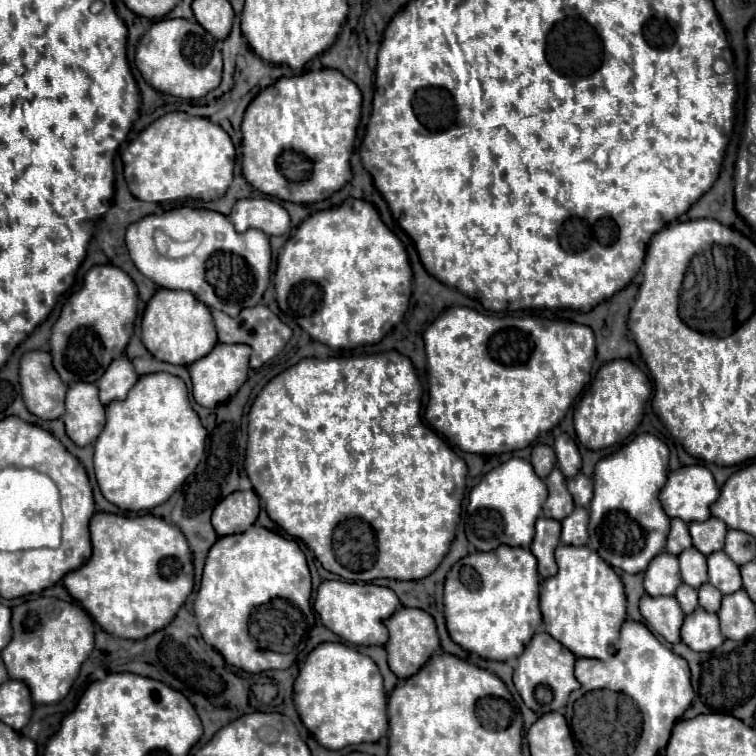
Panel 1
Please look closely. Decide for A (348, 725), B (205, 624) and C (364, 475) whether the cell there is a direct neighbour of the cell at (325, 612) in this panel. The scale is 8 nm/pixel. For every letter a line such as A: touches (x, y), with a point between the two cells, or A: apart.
A: touches (348, 643)
B: touches (313, 610)
C: touches (355, 581)

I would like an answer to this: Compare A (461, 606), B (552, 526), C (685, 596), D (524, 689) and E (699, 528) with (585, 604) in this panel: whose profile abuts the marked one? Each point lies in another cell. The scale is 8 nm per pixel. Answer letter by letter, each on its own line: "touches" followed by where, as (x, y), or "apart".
A: touches (539, 603)
B: touches (555, 562)
C: apart
D: touches (560, 642)
E: apart

